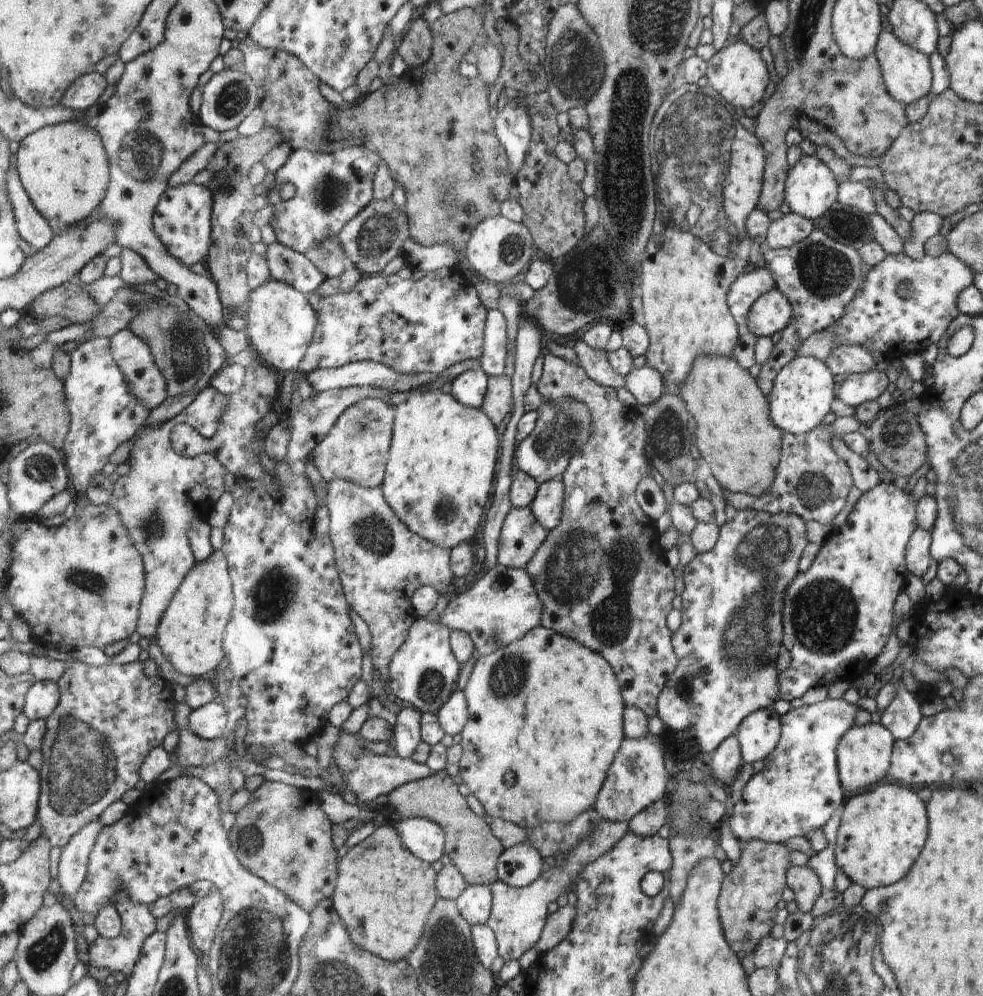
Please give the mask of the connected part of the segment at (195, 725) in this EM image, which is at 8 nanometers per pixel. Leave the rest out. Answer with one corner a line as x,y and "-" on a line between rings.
214,701
199,710
193,710
190,726
204,739
220,739
226,728
229,711
220,701

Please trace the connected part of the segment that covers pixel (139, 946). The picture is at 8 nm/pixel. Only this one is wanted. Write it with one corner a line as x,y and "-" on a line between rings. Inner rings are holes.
120,892
120,896
116,896
116,904
122,919
124,920
124,928
121,936
116,940
109,940
101,937
90,947
90,965
96,968
108,968
115,974
117,972
124,972
132,977
136,972
137,965
143,959
144,946
153,935
158,932
158,920
154,918
154,914
150,912
148,905
138,904
130,898
128,892

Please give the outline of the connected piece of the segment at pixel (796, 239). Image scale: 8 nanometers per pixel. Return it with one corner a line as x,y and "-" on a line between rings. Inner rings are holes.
790,212
771,222
765,242
772,249
789,248
807,239
812,231
815,231
814,222

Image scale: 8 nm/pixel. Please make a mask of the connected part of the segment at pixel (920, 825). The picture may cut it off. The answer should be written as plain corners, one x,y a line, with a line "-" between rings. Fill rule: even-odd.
878,784
868,792
856,793
850,796
844,806
842,822
838,828
838,838
834,857
839,870
843,870
850,881
862,886
865,890
889,886
898,883
906,877
926,843
928,820
926,806
916,796
914,790
895,784

